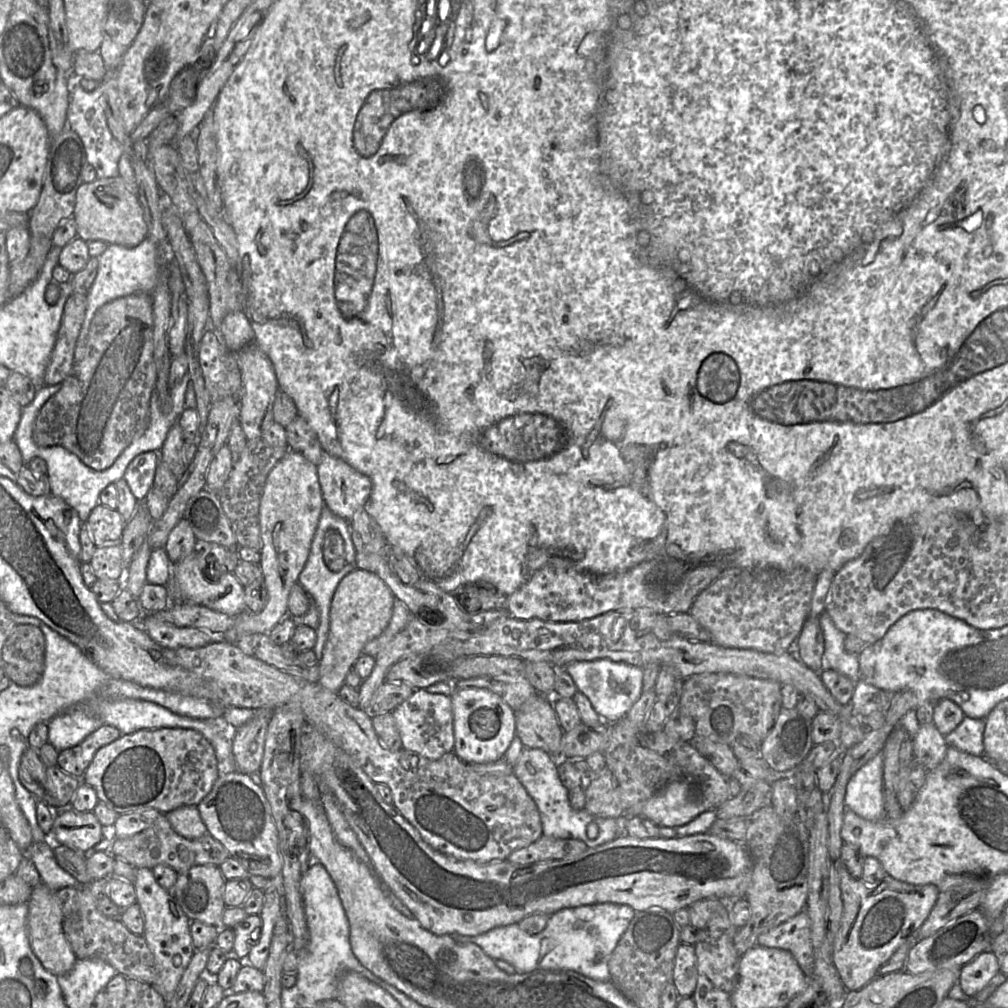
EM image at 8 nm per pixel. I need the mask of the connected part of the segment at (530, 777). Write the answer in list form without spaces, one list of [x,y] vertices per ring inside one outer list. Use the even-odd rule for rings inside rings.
[[[524,747],[516,764],[514,775],[525,787],[534,800],[541,817],[542,834],[558,839],[578,839],[583,841],[588,848],[594,848],[618,837],[616,818],[601,818],[588,813],[584,808],[575,810],[568,799],[568,789],[561,783],[557,759],[540,748]],[[594,823],[598,826],[598,834],[590,839],[587,835],[588,826]]]

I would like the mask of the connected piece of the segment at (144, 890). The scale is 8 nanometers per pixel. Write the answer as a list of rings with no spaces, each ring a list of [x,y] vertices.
[[[136,869],[136,879],[133,885],[136,903],[140,906],[144,917],[143,937],[154,955],[157,966],[158,979],[152,986],[167,1001],[173,996],[195,952],[190,932],[191,920],[183,912],[172,892],[158,884],[151,869]]]

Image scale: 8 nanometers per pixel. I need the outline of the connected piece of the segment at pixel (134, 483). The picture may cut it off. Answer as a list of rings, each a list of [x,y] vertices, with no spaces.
[[[148,451],[137,455],[128,465],[124,479],[132,494],[139,502],[143,502],[153,486],[159,452]]]

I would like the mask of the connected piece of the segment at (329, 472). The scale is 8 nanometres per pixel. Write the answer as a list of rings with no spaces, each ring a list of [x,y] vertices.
[[[324,451],[317,469],[325,506],[335,515],[350,521],[357,510],[365,507],[370,497],[370,478]]]

